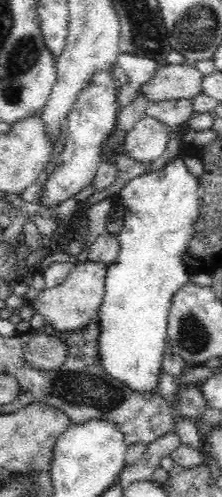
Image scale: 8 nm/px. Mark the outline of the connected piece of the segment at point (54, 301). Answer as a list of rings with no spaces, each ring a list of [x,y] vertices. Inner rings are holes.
[[[78,261],[69,276],[59,286],[46,288],[31,303],[37,314],[42,314],[47,324],[65,332],[73,332],[97,319],[105,294],[107,265],[101,261]]]

